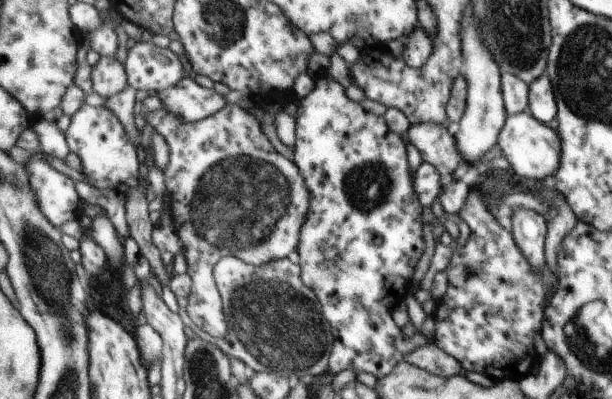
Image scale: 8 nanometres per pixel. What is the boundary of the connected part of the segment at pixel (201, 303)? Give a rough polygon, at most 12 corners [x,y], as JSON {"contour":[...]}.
{"contour":[[234,103],[142,110],[193,280],[187,314],[227,336],[227,255],[296,257],[298,164]]}

